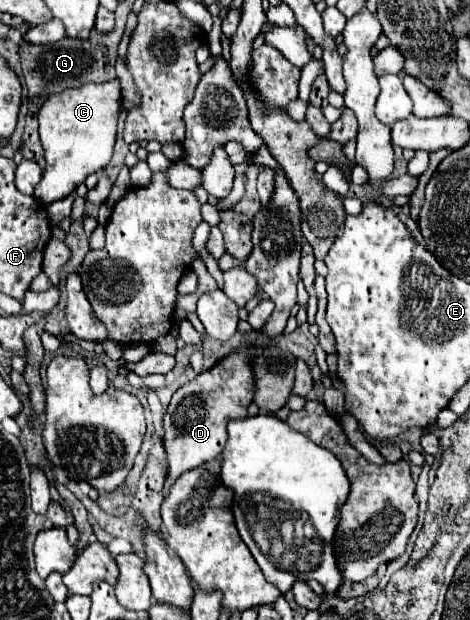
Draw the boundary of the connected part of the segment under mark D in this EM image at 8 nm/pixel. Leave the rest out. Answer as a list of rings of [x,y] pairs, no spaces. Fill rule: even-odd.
[[[240,347],[236,353],[220,359],[216,367],[200,373],[196,379],[180,387],[164,415],[164,451],[166,469],[172,479],[216,459],[226,443],[226,425],[232,419],[244,419],[252,403],[254,375],[250,371],[250,349]]]

